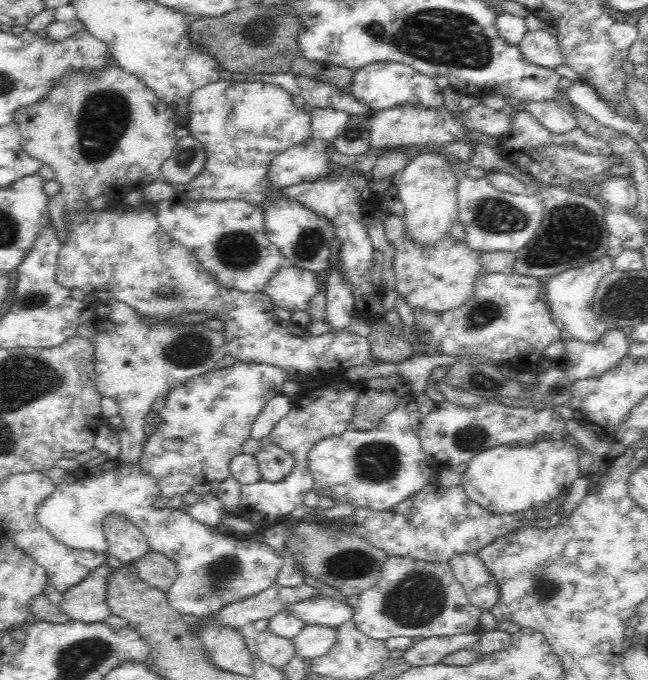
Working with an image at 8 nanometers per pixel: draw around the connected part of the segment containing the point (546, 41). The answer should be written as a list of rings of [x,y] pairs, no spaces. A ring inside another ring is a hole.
[[[543,30],[526,31],[524,38],[517,44],[522,58],[540,68],[553,69],[563,64],[563,56],[554,34]]]

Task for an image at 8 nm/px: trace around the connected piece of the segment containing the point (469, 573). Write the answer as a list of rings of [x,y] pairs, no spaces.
[[[458,554],[448,564],[474,608],[488,612],[496,606],[500,600],[500,583],[478,555]]]

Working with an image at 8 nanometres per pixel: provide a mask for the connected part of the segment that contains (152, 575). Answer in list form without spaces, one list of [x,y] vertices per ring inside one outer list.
[[[149,550],[138,557],[132,562],[132,567],[142,581],[164,592],[178,576],[176,565],[166,555],[156,551]]]

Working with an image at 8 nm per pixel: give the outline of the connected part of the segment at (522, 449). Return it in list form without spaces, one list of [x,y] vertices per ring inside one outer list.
[[[551,439],[532,444],[501,444],[479,452],[469,460],[459,485],[472,502],[495,515],[505,515],[528,508],[544,508],[552,498],[567,494],[578,475],[579,454],[576,447],[561,439]]]

